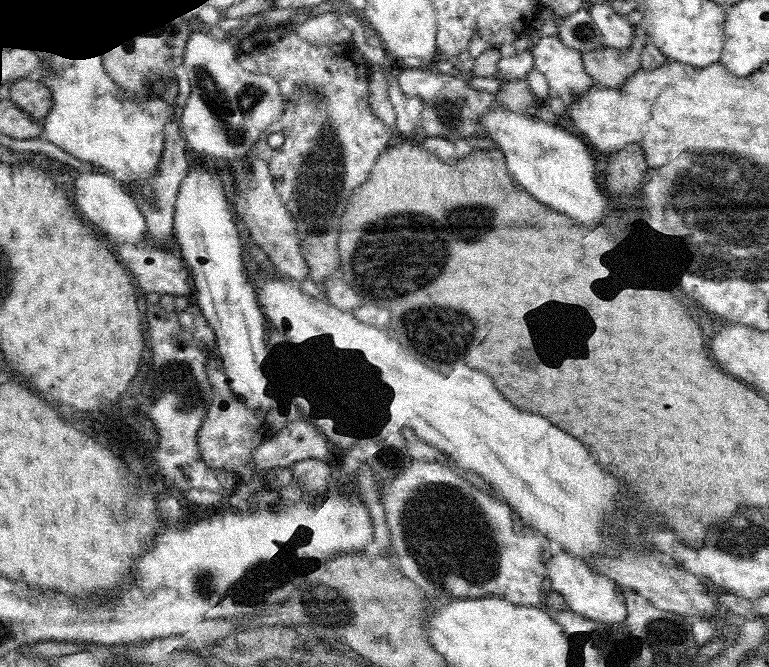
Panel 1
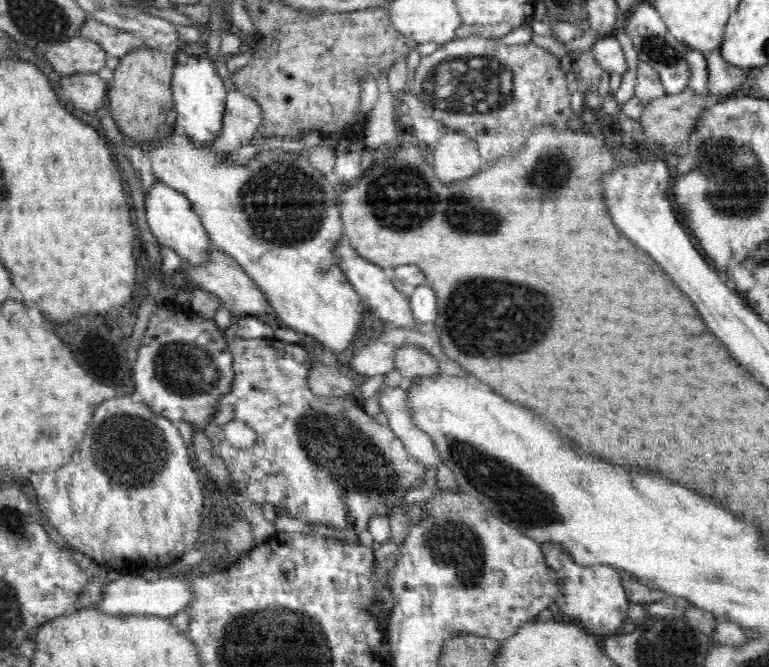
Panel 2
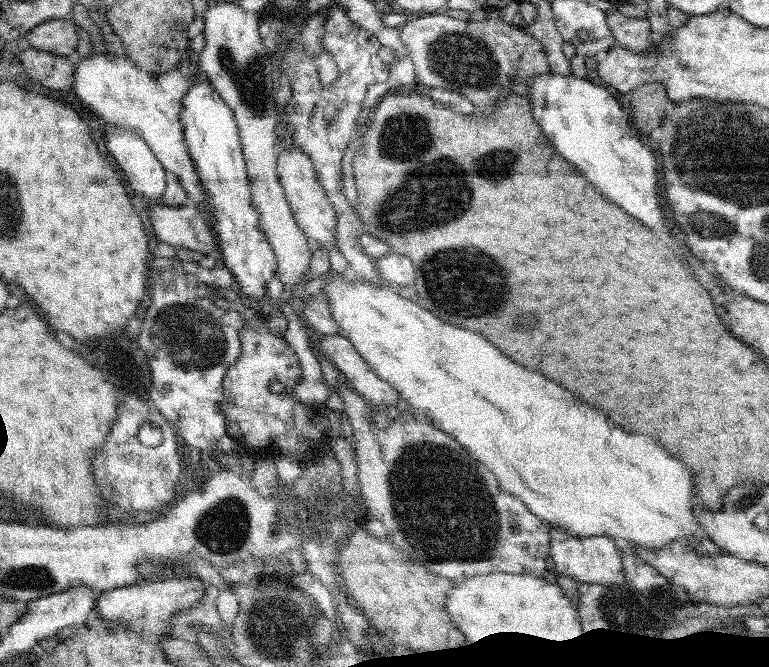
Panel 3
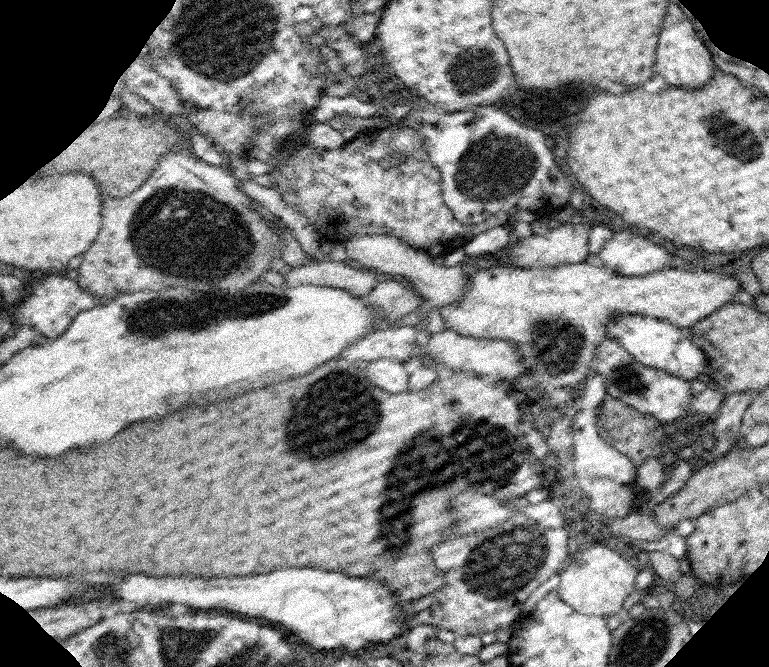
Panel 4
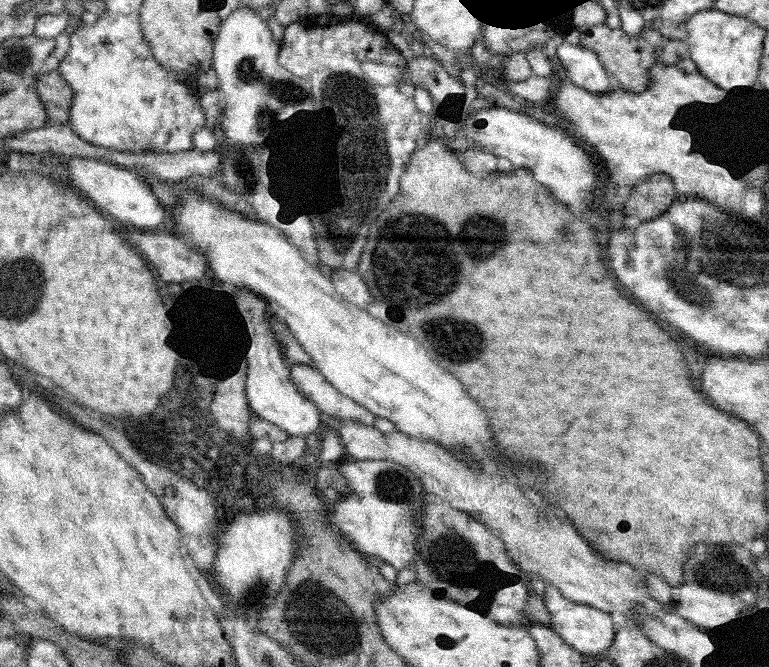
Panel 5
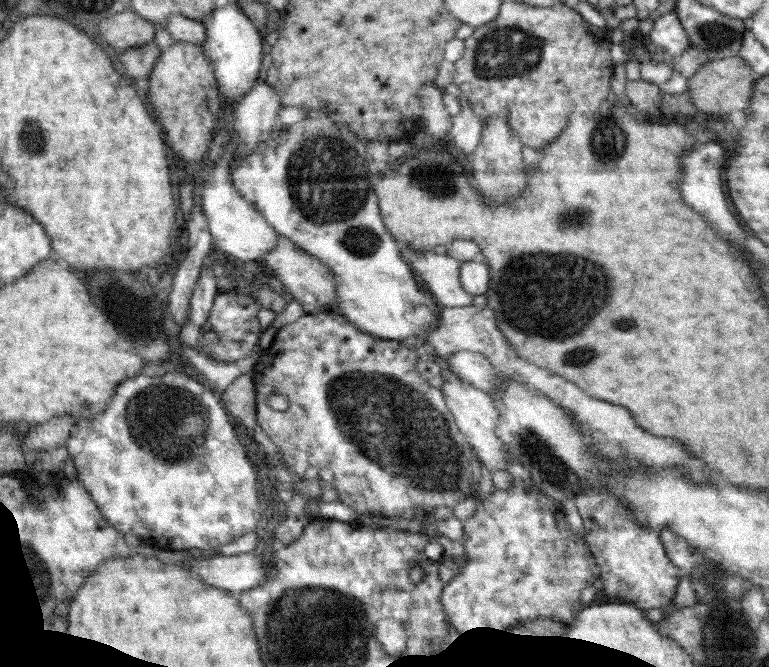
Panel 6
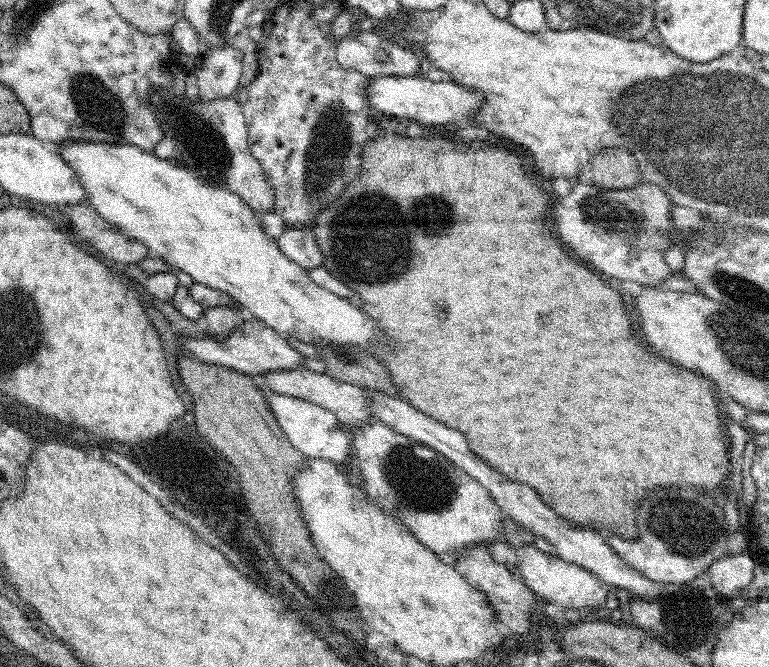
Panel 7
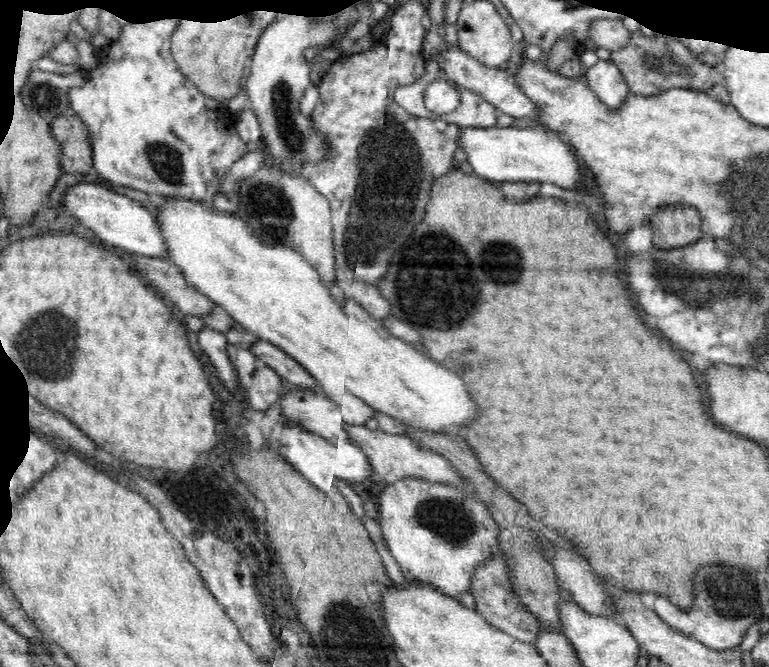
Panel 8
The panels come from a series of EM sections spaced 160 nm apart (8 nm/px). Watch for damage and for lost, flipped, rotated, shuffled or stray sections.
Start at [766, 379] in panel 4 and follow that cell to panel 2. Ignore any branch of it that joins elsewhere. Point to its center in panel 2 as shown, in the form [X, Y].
[141, 95]

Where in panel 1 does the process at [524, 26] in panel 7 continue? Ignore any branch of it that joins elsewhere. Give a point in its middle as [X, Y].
[563, 67]

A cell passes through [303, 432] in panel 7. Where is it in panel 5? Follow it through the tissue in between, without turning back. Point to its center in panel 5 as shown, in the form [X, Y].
[273, 396]

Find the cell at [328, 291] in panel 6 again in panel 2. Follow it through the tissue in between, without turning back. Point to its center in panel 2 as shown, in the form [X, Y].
[222, 276]

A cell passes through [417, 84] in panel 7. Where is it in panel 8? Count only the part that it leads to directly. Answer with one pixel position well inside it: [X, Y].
[500, 154]

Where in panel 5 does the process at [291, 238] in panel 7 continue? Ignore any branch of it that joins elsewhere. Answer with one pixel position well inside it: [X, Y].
[350, 284]

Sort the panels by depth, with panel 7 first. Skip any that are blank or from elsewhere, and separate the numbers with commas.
7, 8, 5, 1, 3, 4, 2, 6

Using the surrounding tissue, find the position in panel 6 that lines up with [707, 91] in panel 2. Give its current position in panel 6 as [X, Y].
[745, 65]

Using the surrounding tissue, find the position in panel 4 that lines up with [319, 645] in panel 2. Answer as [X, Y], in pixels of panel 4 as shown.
[205, 74]

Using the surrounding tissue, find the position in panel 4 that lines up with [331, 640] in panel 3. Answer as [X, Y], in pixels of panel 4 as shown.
[176, 64]

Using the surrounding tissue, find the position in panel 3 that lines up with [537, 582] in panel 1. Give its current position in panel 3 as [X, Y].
[532, 547]

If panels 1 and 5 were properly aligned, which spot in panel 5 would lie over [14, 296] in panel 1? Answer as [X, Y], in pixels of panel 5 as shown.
[42, 283]

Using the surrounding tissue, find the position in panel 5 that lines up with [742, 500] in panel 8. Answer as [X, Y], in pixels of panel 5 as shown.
[711, 472]

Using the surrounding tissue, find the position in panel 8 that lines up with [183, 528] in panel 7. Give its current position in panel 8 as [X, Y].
[212, 579]

